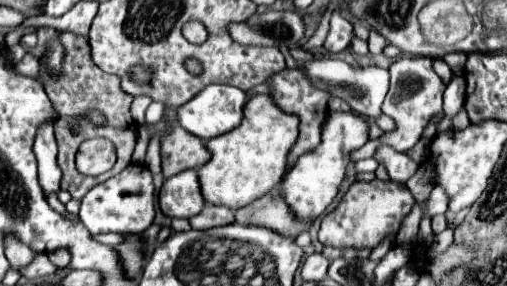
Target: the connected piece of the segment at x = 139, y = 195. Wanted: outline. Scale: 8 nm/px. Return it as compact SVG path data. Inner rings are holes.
M130 163L122 173L110 177L104 183L94 185L94 189L90 189L82 201L80 201L80 221L86 225L86 229L96 235L96 233L142 233L146 231L152 221L154 221L154 183L152 183L152 173L148 171L146 165L138 165L138 163Z

